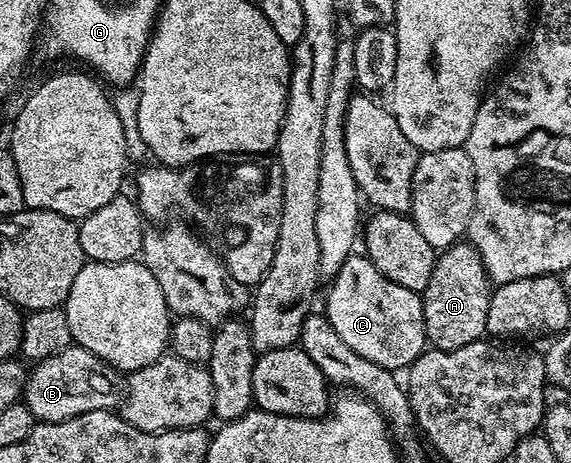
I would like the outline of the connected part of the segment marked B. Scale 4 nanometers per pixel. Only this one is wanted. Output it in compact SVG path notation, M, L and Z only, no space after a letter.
M73 343L66 347L66 351L35 362L27 370L22 401L40 423L65 421L86 415L86 411L112 411L118 405L118 389L116 393L111 375L109 366L81 345Z

